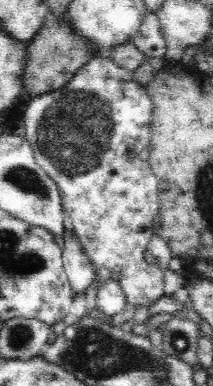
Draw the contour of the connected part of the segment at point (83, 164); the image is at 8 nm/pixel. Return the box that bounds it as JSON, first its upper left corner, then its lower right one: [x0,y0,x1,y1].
[25,54,165,309]

